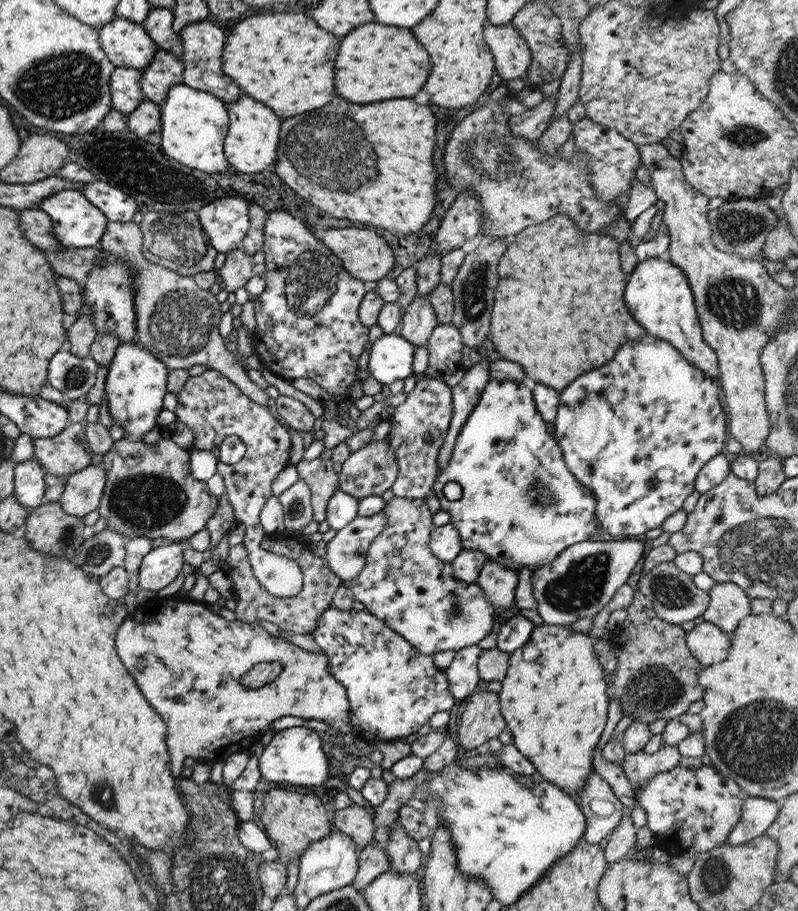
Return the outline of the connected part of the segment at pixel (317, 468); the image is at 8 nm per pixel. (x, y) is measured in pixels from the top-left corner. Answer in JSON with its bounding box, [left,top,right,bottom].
[295,454,337,520]

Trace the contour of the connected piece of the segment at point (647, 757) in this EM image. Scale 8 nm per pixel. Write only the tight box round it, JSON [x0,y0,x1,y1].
[620,745,680,792]

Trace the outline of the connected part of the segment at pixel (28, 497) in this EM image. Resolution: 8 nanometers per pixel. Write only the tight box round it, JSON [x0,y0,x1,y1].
[14,458,46,512]

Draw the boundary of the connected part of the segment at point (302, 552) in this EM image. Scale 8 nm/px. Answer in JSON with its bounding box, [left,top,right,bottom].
[220,534,341,635]

